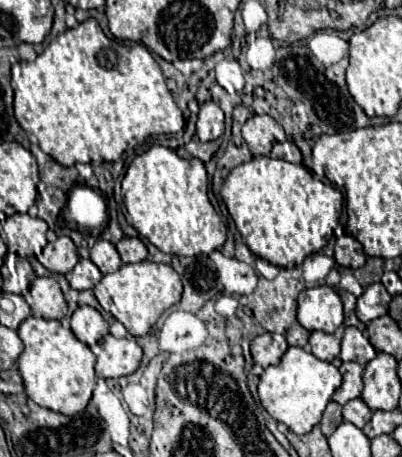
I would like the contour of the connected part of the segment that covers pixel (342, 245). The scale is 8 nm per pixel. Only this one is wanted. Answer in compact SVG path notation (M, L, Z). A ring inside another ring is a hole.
M344 235L336 241L334 259L336 259L338 265L348 267L348 269L358 269L366 263L366 255L362 251L362 245L350 235Z

